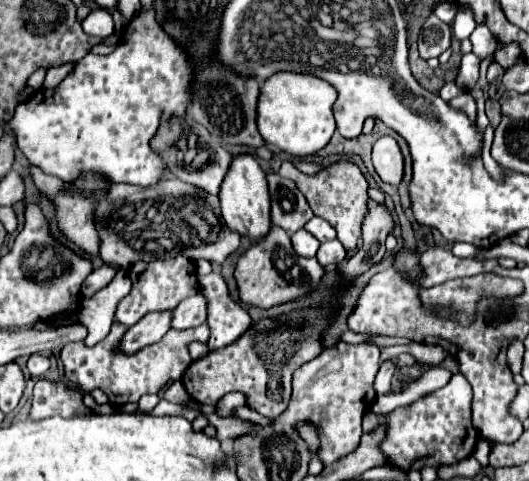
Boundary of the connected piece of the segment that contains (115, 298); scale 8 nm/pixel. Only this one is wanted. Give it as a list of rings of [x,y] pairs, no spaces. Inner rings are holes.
[[[118,270],[114,280],[106,288],[96,292],[92,298],[82,300],[82,312],[78,312],[78,320],[88,328],[88,336],[84,340],[86,346],[94,346],[110,332],[116,306],[128,292],[130,292],[128,272]]]

